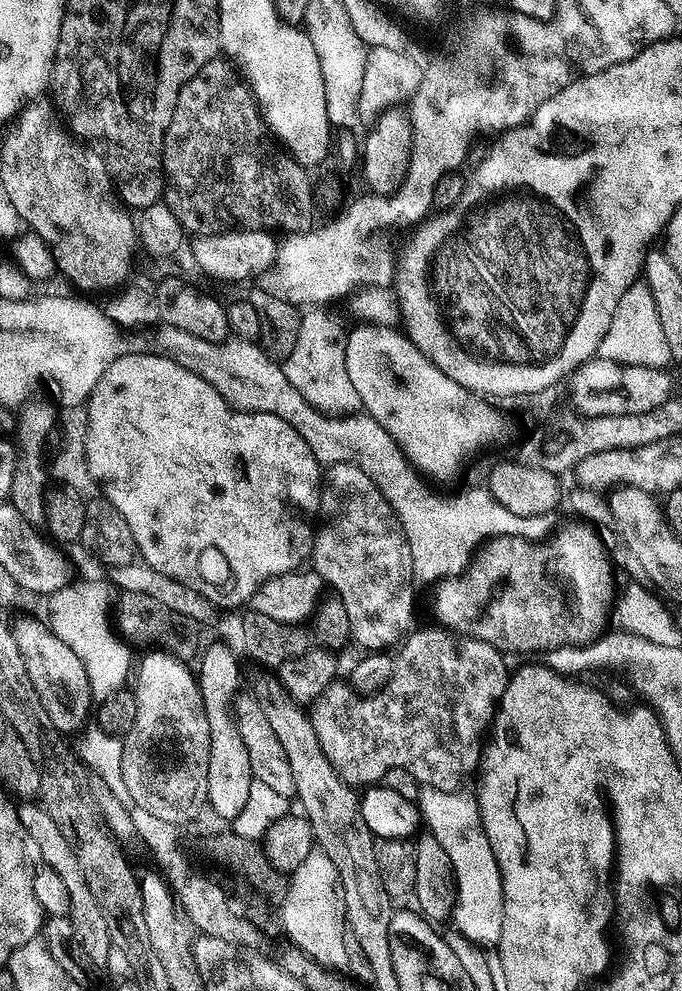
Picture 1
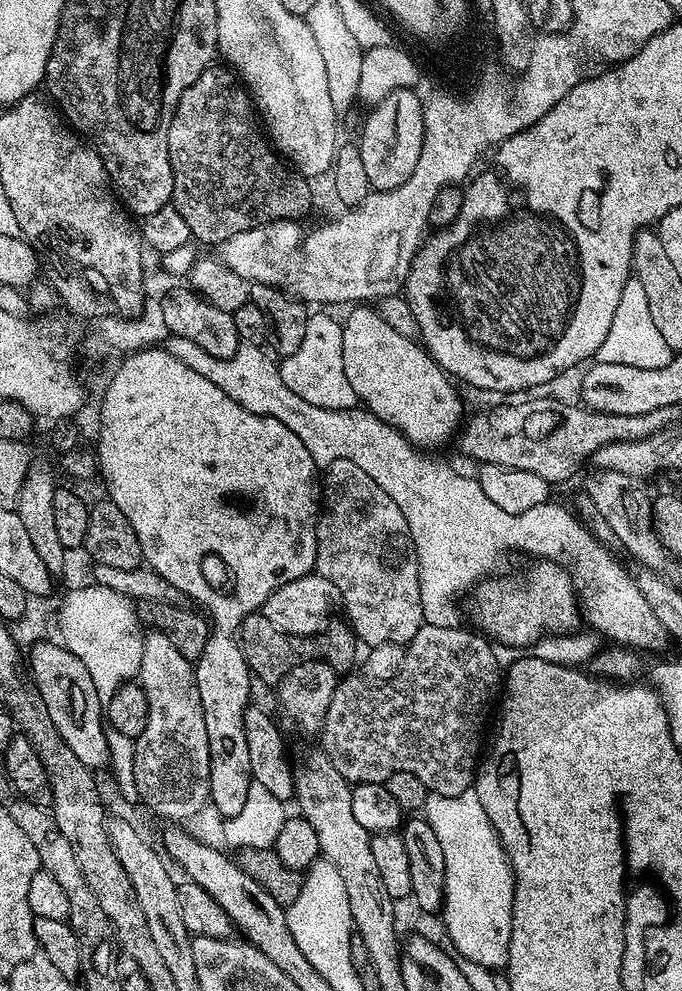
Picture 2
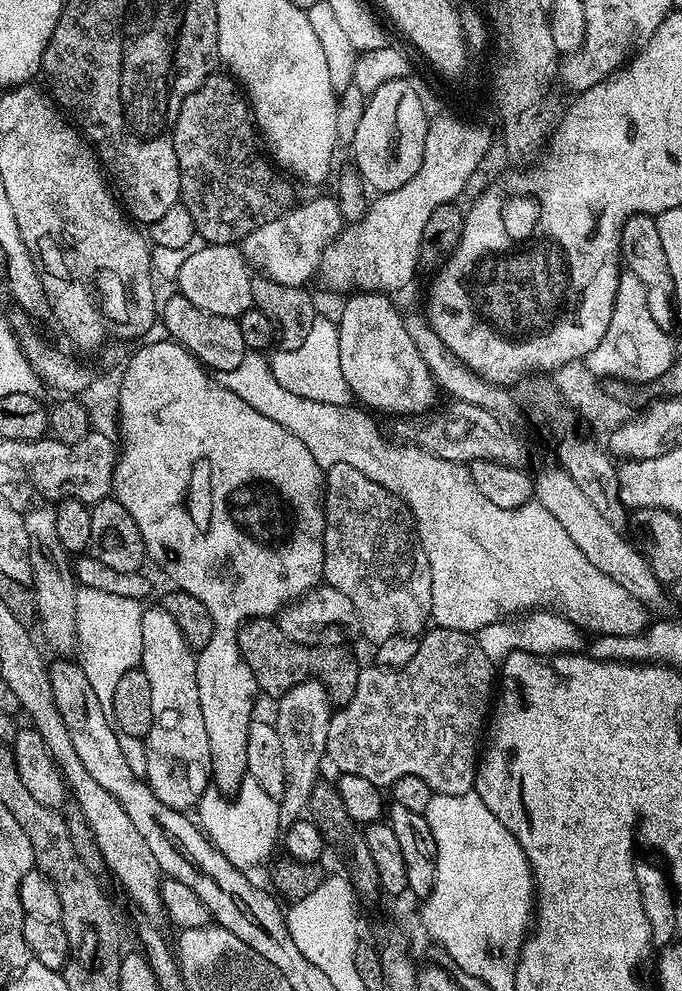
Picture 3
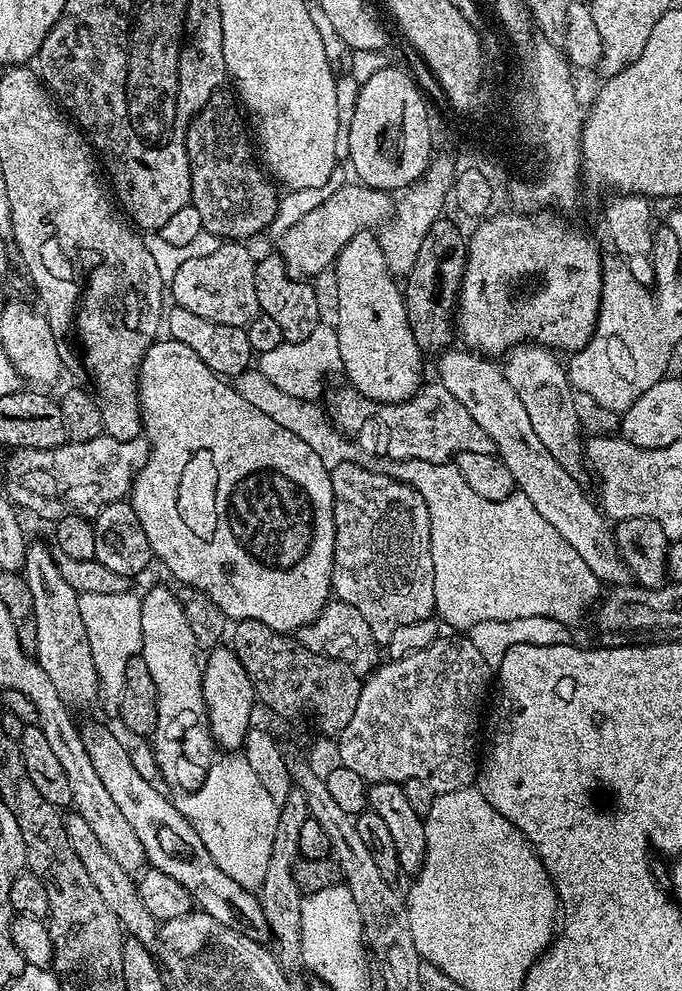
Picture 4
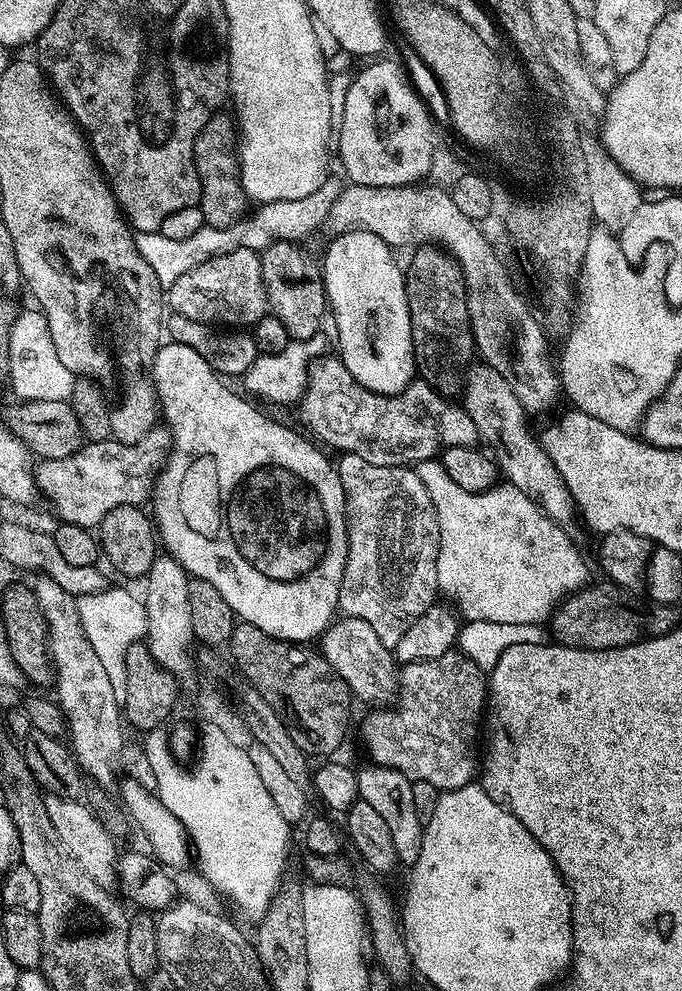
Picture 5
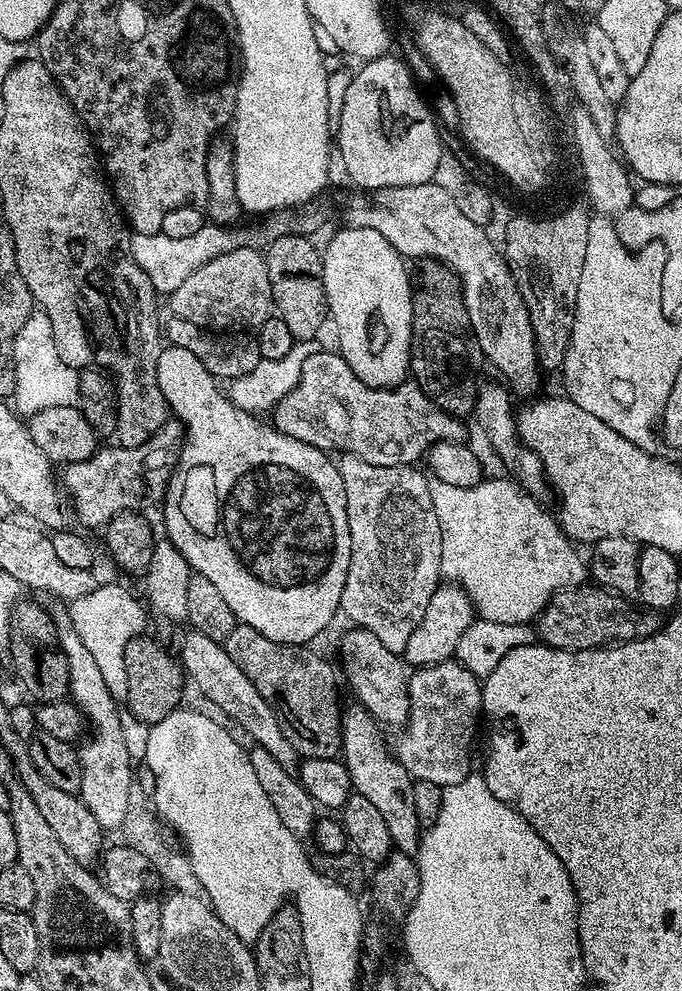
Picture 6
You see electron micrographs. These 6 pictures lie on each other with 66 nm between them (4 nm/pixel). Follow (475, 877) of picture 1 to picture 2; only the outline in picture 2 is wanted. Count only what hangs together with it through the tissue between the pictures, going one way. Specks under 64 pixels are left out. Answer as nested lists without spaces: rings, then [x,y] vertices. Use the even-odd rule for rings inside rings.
[[[475,790],[457,796],[432,794],[422,812],[434,834],[438,834],[446,858],[442,917],[453,946],[473,964],[489,970],[503,969],[508,963],[512,929],[512,865],[496,861],[496,856],[504,856],[504,847],[492,829],[490,818],[486,818],[486,810],[482,810],[482,802],[478,802],[478,794]]]

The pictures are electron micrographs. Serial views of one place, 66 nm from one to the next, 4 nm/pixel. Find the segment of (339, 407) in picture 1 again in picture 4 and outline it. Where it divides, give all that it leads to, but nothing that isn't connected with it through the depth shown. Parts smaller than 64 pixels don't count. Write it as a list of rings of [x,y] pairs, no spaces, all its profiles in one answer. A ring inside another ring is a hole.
[[[327,322],[317,324],[310,338],[285,342],[258,357],[258,370],[266,374],[266,378],[270,378],[270,382],[278,386],[278,390],[294,394],[294,398],[313,402],[319,401],[325,395],[324,383],[327,382],[328,375],[331,372],[339,373],[343,367],[342,354],[338,350],[338,334],[335,327]]]

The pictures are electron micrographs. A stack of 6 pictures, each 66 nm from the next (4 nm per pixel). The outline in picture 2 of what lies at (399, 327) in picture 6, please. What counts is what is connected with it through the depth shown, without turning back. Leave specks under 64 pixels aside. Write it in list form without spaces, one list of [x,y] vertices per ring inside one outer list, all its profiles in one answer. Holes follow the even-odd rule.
[[[356,306],[352,310],[348,320],[343,321],[342,363],[346,365],[346,378],[350,378],[350,386],[354,386],[357,401],[379,420],[400,431],[405,439],[421,450],[432,450],[428,448],[446,443],[448,435],[457,431],[461,423],[460,415],[464,412],[464,404],[456,393],[457,385],[440,371],[440,367],[416,340],[398,334],[398,330],[390,326],[390,322],[380,317],[375,307]]]

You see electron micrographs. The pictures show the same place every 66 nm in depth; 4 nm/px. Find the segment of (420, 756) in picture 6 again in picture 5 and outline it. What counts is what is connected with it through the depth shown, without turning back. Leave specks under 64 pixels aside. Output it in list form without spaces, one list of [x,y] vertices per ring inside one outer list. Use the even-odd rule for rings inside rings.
[[[453,650],[442,654],[442,658],[437,660],[423,660],[422,662],[414,662],[413,664],[403,665],[398,672],[398,700],[400,696],[400,705],[397,708],[388,708],[392,706],[380,706],[377,712],[372,712],[364,720],[364,725],[360,728],[360,736],[364,739],[364,748],[368,751],[368,756],[373,765],[381,768],[393,768],[396,772],[401,772],[403,776],[407,776],[409,780],[425,780],[430,782],[430,786],[441,790],[451,790],[453,788],[461,788],[467,784],[473,783],[475,774],[478,772],[478,756],[476,760],[476,735],[480,732],[480,724],[482,728],[482,713],[486,708],[486,697],[488,694],[488,681],[486,679],[485,669],[475,664],[468,656],[459,650]]]

